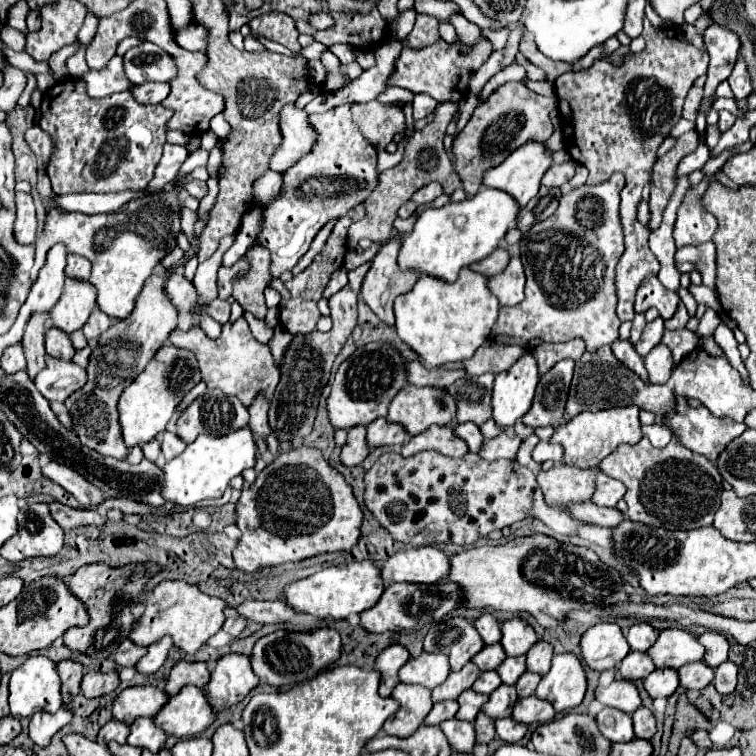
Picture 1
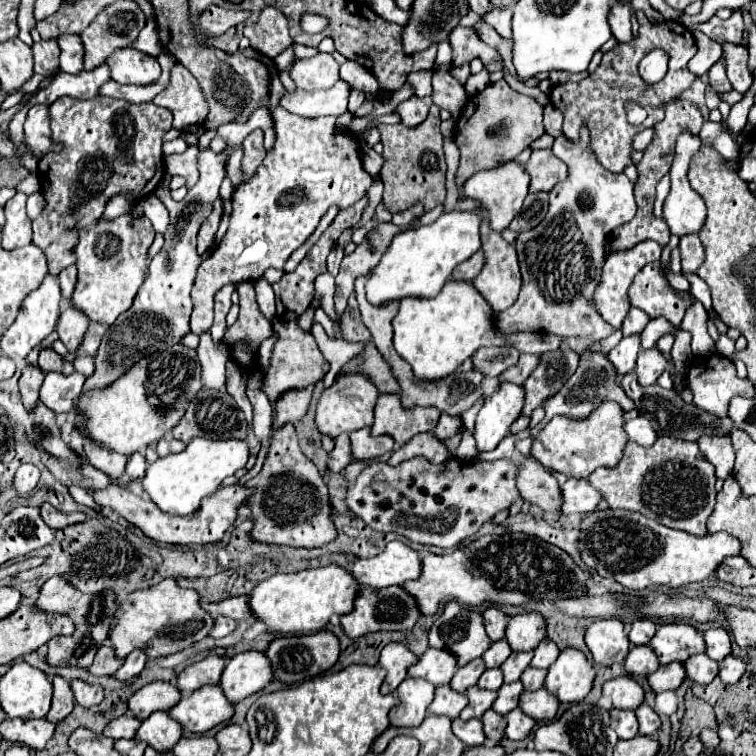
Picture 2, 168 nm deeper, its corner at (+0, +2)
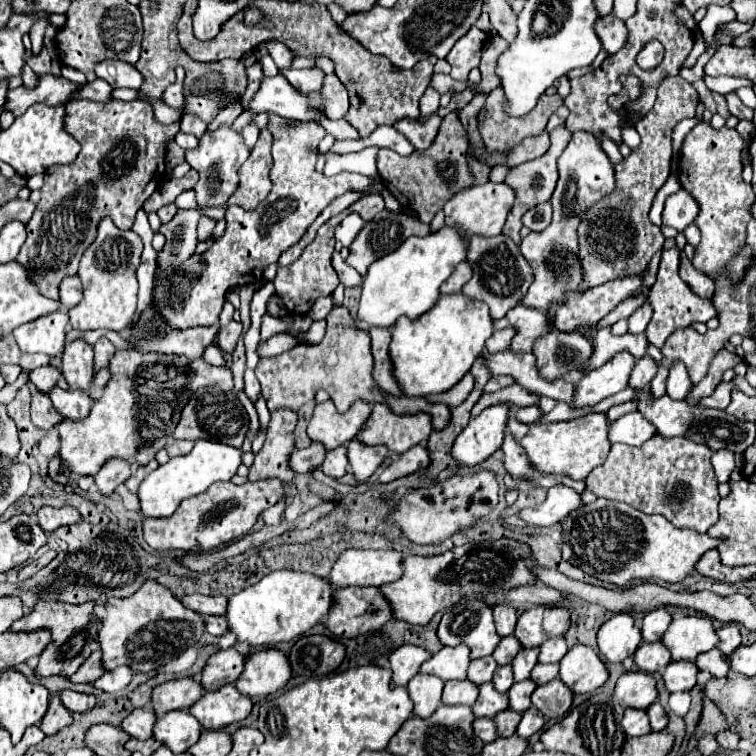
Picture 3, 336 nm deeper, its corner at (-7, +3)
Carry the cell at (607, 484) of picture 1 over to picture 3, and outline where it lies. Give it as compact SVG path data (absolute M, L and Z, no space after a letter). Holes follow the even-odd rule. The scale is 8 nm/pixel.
M557 484L553 488L549 488L547 492L547 500L539 506L533 508L525 508L519 512L519 516L533 526L551 526L561 522L563 518L567 518L573 510L581 508L583 500L581 494L575 492L573 488L565 486L565 484Z

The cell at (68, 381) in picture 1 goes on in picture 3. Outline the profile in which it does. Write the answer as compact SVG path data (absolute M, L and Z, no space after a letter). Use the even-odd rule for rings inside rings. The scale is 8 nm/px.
M53 388L51 390L51 400L53 400L53 408L63 416L63 418L71 418L71 420L81 420L85 418L85 414L89 414L89 408L93 404L91 396L85 390L61 390L61 388Z

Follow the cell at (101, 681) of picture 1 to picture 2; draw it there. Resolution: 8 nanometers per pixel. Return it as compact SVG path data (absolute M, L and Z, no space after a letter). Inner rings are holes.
M70 681L70 689L74 693L74 703L82 707L94 707L104 699L104 689L98 685L88 685L84 681Z

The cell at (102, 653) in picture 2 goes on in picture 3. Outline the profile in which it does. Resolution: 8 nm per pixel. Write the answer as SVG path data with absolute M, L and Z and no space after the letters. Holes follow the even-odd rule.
M95 646L93 654L89 660L83 662L83 666L71 676L71 682L95 682L97 678L101 678L107 670L103 668L103 662L101 662L101 648Z

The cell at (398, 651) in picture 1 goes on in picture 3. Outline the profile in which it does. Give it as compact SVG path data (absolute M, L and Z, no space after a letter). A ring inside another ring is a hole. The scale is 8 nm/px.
M405 644L405 646L401 646L392 652L389 656L392 670L391 687L407 686L407 682L419 672L419 666L429 656L431 654L425 648L413 646L413 644Z

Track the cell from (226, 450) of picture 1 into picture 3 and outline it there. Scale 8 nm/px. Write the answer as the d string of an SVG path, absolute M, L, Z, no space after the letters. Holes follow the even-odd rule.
M197 440L193 450L185 456L171 458L167 464L159 466L139 486L139 500L141 500L141 514L143 516L171 516L177 506L191 496L203 494L213 482L217 480L231 480L237 472L237 468L243 464L243 452L235 446L221 444L221 442L209 442L209 440Z

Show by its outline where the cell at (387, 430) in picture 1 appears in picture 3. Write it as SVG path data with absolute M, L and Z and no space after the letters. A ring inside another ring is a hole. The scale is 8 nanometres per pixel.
M351 440L347 444L349 466L357 482L367 482L367 478L381 466L387 454L389 454L387 446L367 446L361 440Z

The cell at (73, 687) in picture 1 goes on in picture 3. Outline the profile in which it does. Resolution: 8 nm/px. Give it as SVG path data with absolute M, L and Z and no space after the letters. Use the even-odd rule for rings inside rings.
M57 692L57 694L53 696L53 700L51 700L51 704L49 704L49 710L47 710L45 718L41 720L39 728L41 728L47 736L51 736L51 734L57 734L61 728L69 726L71 722L73 722L73 716L71 716L71 712L63 706L61 694Z

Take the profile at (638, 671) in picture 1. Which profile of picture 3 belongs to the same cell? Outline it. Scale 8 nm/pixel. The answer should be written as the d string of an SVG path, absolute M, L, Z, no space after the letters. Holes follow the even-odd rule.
M643 642L637 648L637 652L633 654L633 660L635 660L635 664L641 672L652 674L661 672L669 664L671 656L669 656L667 648L661 642L655 642L655 644L645 644Z

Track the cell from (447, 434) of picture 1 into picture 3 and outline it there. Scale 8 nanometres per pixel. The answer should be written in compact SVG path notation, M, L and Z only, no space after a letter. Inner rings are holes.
M417 444L411 450L403 452L395 462L391 462L381 474L379 474L379 482L391 482L395 478L413 474L421 468L427 468L431 464L431 454L429 448L425 444Z

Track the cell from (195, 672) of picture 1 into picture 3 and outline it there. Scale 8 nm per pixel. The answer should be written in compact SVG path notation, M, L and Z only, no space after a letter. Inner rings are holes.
M227 648L227 650L217 650L205 664L203 672L201 672L201 686L211 692L211 690L219 690L223 684L235 682L241 676L245 664L245 656L239 654L235 648Z

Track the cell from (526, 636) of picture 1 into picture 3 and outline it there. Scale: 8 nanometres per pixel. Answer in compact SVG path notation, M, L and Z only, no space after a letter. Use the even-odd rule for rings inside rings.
M537 606L519 614L515 638L523 648L541 646L553 636L565 634L569 628L569 610L559 606Z

